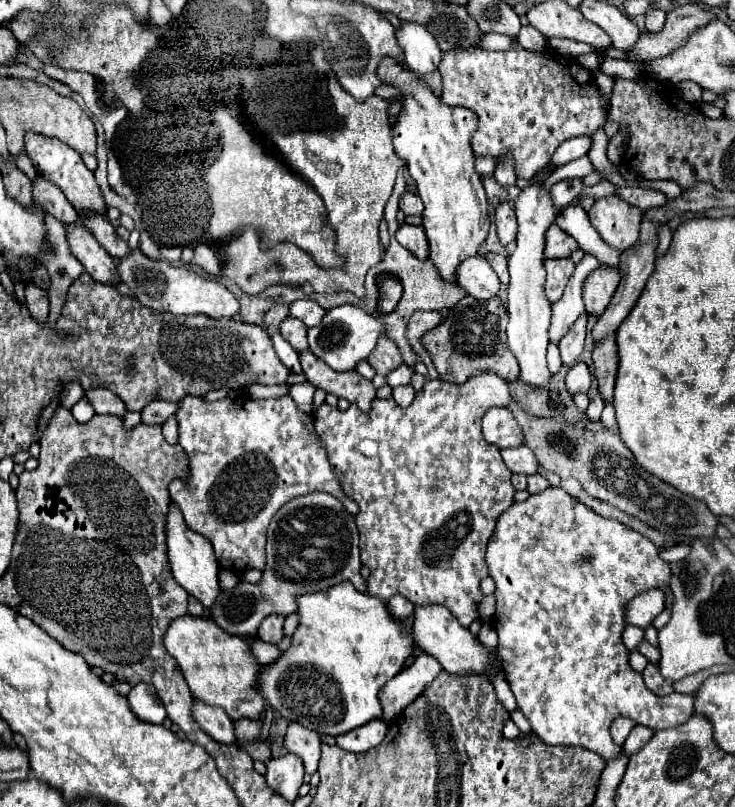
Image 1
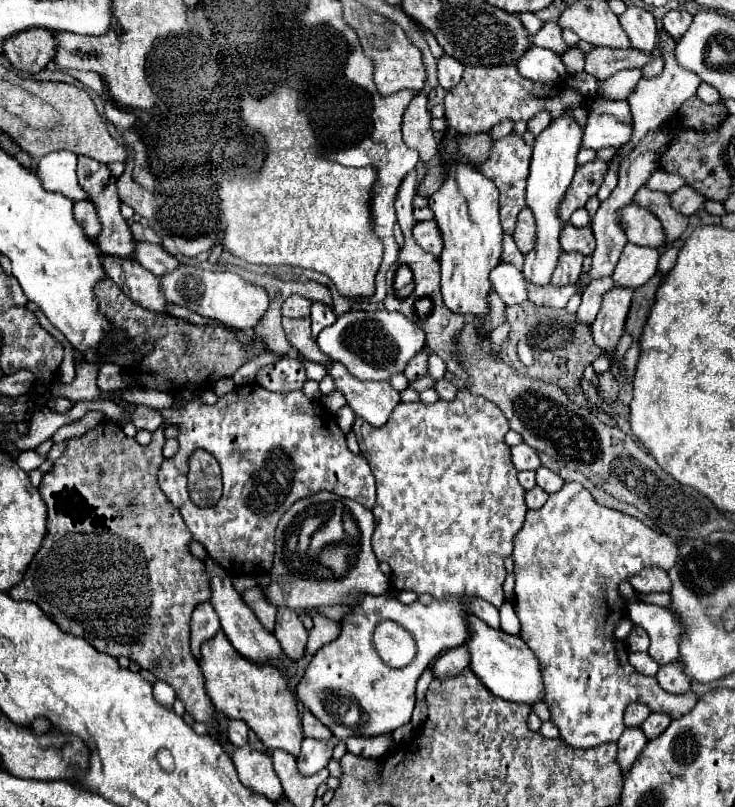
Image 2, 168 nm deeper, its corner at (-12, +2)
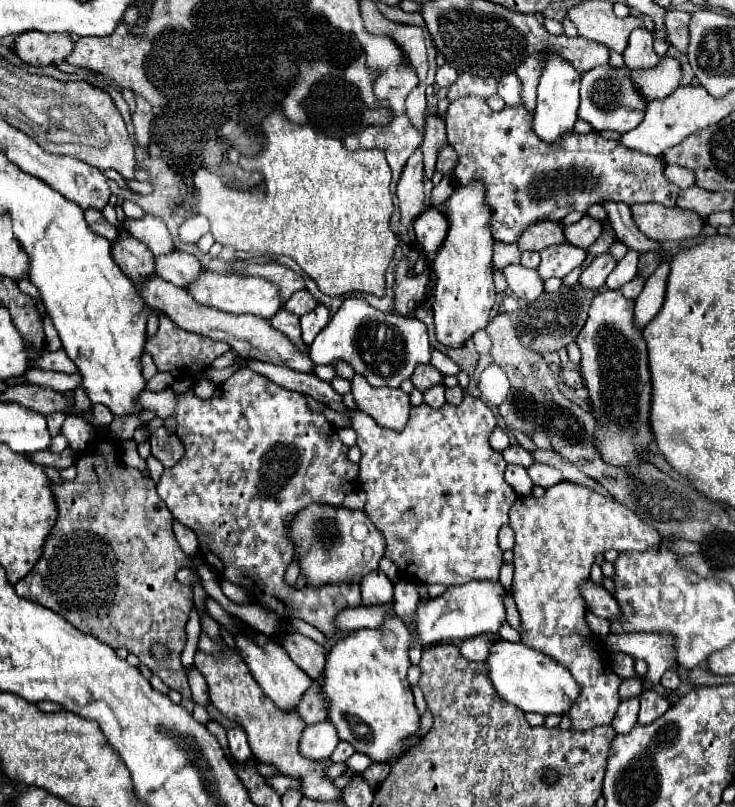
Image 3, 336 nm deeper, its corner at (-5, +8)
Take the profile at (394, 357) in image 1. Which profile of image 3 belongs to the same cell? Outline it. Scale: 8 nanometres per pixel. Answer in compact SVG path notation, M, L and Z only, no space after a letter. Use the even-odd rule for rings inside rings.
M417 365L411 381L419 391L425 391L433 385L443 385L443 375L433 365Z

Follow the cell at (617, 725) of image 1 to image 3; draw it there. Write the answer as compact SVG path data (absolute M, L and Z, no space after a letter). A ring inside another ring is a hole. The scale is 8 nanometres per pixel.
M629 677L629 679L623 679L621 685L619 685L619 695L625 699L625 697L637 697L641 693L641 679L637 677Z

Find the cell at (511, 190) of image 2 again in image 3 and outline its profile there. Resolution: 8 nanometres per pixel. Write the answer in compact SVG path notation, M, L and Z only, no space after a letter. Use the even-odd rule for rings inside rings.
M461 97L451 103L451 107L445 113L445 125L447 125L447 139L455 147L459 155L459 163L455 167L455 179L461 185L467 185L471 181L481 181L485 185L485 201L491 209L493 221L489 221L489 229L495 241L501 243L517 243L521 233L543 219L549 221L561 221L565 215L579 211L587 213L591 205L605 201L635 205L635 203L661 203L661 205L675 205L675 199L679 195L679 187L673 185L663 169L665 159L663 157L651 157L639 151L633 151L625 145L619 145L617 141L607 141L599 133L575 133L569 131L561 137L557 143L541 141L533 131L533 111L527 111L525 105L519 107L507 107L499 113L491 111L487 101L481 97Z

